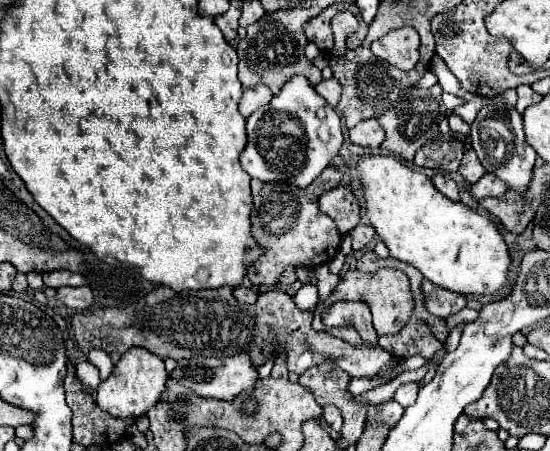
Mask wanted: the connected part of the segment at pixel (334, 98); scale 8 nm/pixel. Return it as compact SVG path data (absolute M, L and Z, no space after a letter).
M332 77L332 79L328 79L328 81L322 81L322 83L316 87L316 91L318 91L318 95L322 95L332 107L336 107L336 105L338 105L338 99L340 99L340 93L342 93L342 87L340 87L340 83Z

